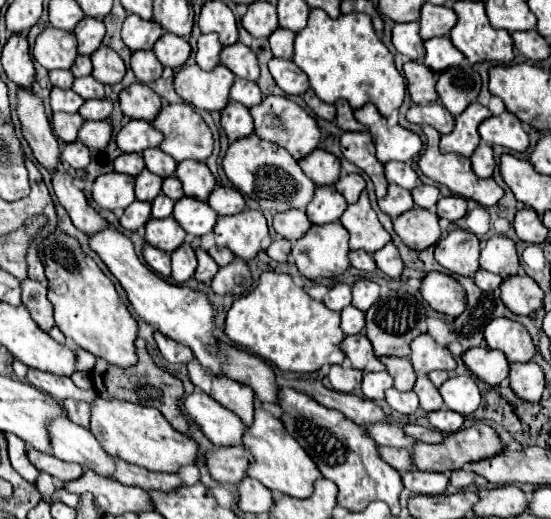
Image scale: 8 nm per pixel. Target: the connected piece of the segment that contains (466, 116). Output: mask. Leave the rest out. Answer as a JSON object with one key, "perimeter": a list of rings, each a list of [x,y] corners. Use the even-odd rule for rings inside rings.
{"perimeter":[[[480,103],[468,105],[468,109],[456,117],[456,127],[452,133],[442,135],[440,139],[440,151],[442,153],[458,153],[464,157],[470,157],[474,149],[480,143],[478,135],[478,125],[488,119],[492,113],[488,107]]]}

